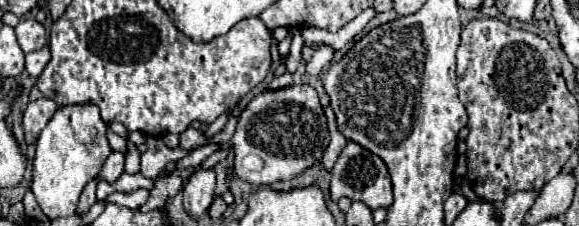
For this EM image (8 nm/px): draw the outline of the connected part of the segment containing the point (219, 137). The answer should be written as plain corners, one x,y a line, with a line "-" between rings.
236,105
232,109
232,111
230,113
230,115
232,117
229,118
224,129
222,131
220,131
220,133
217,133
216,135
214,135
210,139
210,143
225,143
225,144
230,143
230,140
232,139
232,137
235,133
240,114
241,114
241,110

